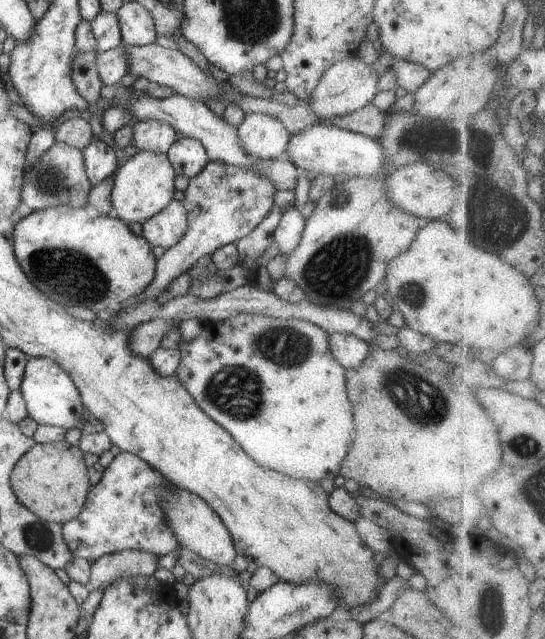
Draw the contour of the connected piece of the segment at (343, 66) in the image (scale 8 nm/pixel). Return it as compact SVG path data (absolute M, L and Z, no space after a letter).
M356 54L337 61L324 72L312 97L309 97L309 108L314 115L320 116L321 119L331 119L362 109L364 106L371 104L378 94L379 78L374 71L373 64L366 64Z

